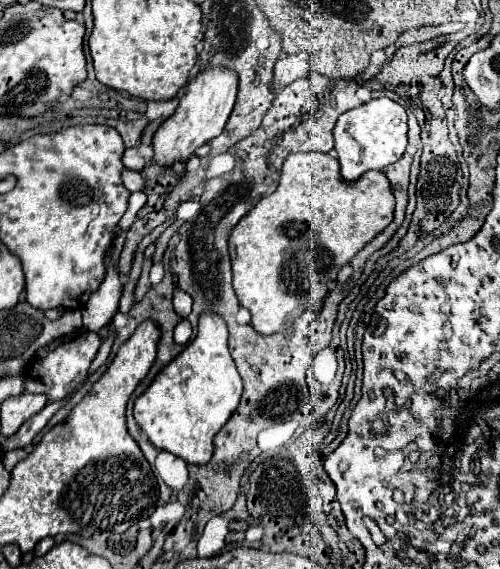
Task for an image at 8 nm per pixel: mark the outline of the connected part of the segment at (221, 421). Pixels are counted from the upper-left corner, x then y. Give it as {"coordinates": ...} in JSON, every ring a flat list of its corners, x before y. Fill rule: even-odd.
{"coordinates":[[204,312,198,318,196,338,136,398,134,418,158,450,168,450,188,464,208,464,214,450,212,440,236,410,240,394,242,380,228,352,226,322,214,312]]}

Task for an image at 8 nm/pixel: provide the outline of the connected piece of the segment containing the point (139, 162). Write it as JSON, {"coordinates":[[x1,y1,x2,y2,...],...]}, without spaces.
{"coordinates":[[138,148,126,150,122,156,124,156,124,158,122,158,122,160,124,160,122,164,124,164,124,168,128,168,128,170,136,170,136,172,140,172,140,170,144,168,144,164,146,164,144,158,138,154]]}

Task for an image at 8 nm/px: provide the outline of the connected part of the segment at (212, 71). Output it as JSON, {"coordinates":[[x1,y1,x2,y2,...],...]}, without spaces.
{"coordinates":[[208,68,206,72,200,72,196,80,188,86,188,92,180,100,176,112,168,120,164,120,162,126,156,130,152,138,154,148,152,162,158,166,172,166,176,162,186,162,202,144,216,138,226,126,226,120,236,104,236,94,238,94,236,72,228,68]]}

